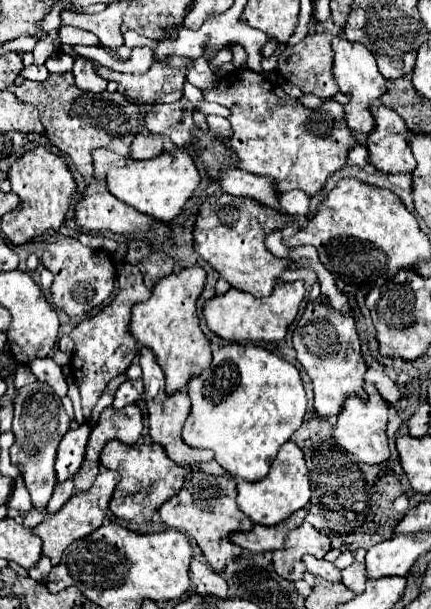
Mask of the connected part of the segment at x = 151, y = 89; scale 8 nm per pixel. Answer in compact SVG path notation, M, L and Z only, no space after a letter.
M169 56L165 60L155 60L145 74L117 74L113 72L111 80L117 80L123 86L123 92L141 102L177 102L183 96L185 72L191 64L181 56Z

